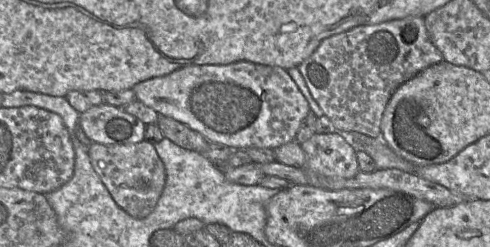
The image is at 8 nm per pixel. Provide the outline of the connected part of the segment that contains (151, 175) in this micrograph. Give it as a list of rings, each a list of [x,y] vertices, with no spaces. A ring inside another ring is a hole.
[[[148,141],[124,145],[90,143],[91,164],[116,204],[136,219],[147,217],[155,209],[166,182],[165,166]]]

